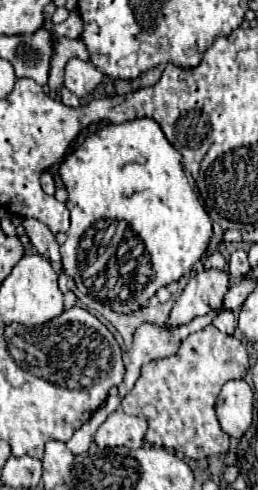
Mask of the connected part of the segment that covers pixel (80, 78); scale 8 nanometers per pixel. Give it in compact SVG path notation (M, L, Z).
M70 59L66 65L64 87L70 89L76 97L88 97L102 83L102 73L90 63L80 59Z

